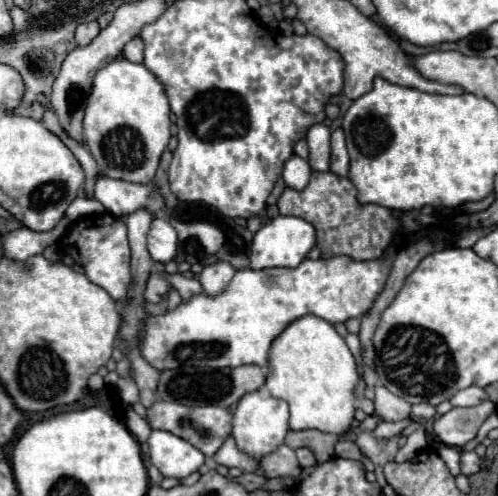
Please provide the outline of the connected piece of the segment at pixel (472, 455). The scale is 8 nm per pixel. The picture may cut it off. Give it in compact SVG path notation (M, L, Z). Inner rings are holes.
M463 451L461 453L461 473L463 475L473 475L481 469L481 457L475 451Z

